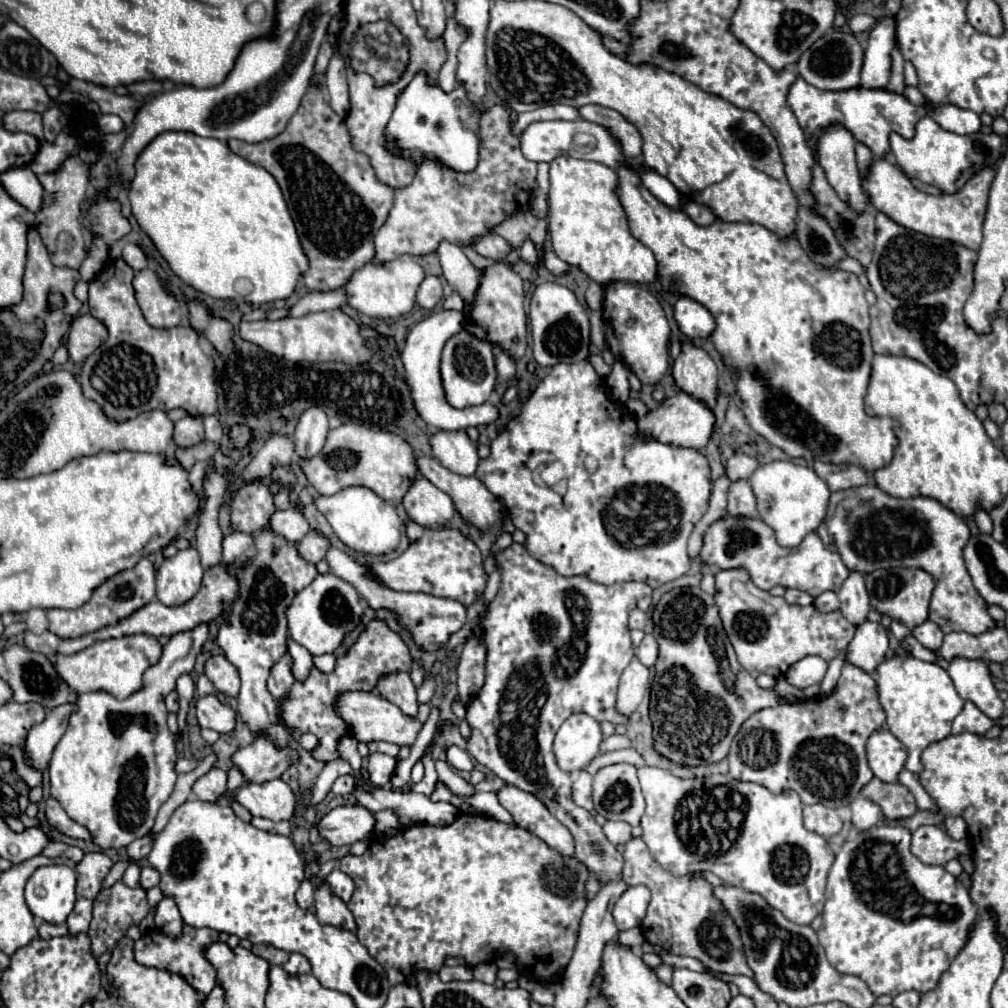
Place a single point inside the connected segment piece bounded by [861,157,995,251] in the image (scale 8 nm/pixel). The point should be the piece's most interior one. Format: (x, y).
(958, 217)

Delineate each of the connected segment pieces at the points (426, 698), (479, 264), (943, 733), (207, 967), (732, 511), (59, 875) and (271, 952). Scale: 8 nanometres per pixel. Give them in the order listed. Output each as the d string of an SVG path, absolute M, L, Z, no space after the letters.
M429 677L429 679L425 681L425 685L421 685L421 687L417 689L417 701L419 701L419 705L429 703L431 697L433 697L433 693L435 693L435 681L433 681L433 677Z
M463 244L462 246L463 251L465 253L465 255L468 257L468 259L471 261L471 263L478 269L483 270L488 266L491 266L495 263L497 263L497 261L493 261L493 262L488 262L488 258L486 259L485 257L482 257L480 255L478 255L471 246Z
M893 655L891 659L883 659L877 667L877 691L879 691L879 701L887 713L887 729L907 747L907 763L905 769L919 775L923 771L923 749L927 749L929 745L943 741L945 737L949 737L951 733L951 723L953 719L961 713L963 709L963 699L959 697L959 693L953 687L953 681L949 677L949 673L935 665L935 663L927 663L927 661L919 661L913 655Z
M183 925L181 937L169 937L161 931L147 931L141 935L139 941L135 941L135 959L141 965L151 965L155 969L167 969L171 973L183 975L199 993L209 995L211 989L217 985L217 973L215 967L207 961L205 951L219 941L219 933L213 929L195 929L189 925Z
M739 479L729 485L727 491L727 513L729 515L743 515L743 517L755 517L755 495L749 485L749 481Z
M39 867L25 887L25 901L35 917L47 923L65 923L77 893L77 873L71 867Z
M269 945L269 949L261 957L267 959L271 965L283 965L289 959L289 953L287 951L281 951L281 949L275 949L275 947Z

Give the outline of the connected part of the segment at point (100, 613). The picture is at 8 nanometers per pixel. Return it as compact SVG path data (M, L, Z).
M143 557L137 567L125 569L103 581L91 595L91 599L79 607L79 609L49 609L47 619L49 619L49 631L63 637L63 639L75 639L85 633L93 633L101 627L115 625L123 617L129 617L133 611L141 609L155 597L155 567L153 563Z

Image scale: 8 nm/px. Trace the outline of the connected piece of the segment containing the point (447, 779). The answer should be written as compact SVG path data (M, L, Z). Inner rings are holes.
M437 761L437 773L439 773L439 779L449 787L451 793L461 793L467 797L471 797L475 793L475 787L471 783L463 781L461 777L457 777L445 761Z

